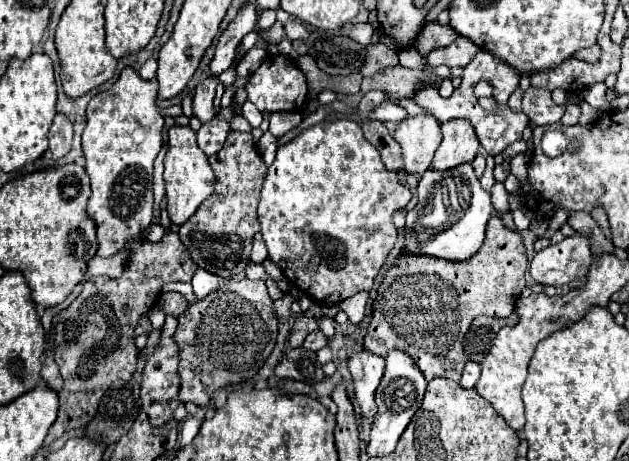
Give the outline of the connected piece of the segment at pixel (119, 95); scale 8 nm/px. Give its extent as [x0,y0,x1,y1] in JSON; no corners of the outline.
[82,67,164,257]

